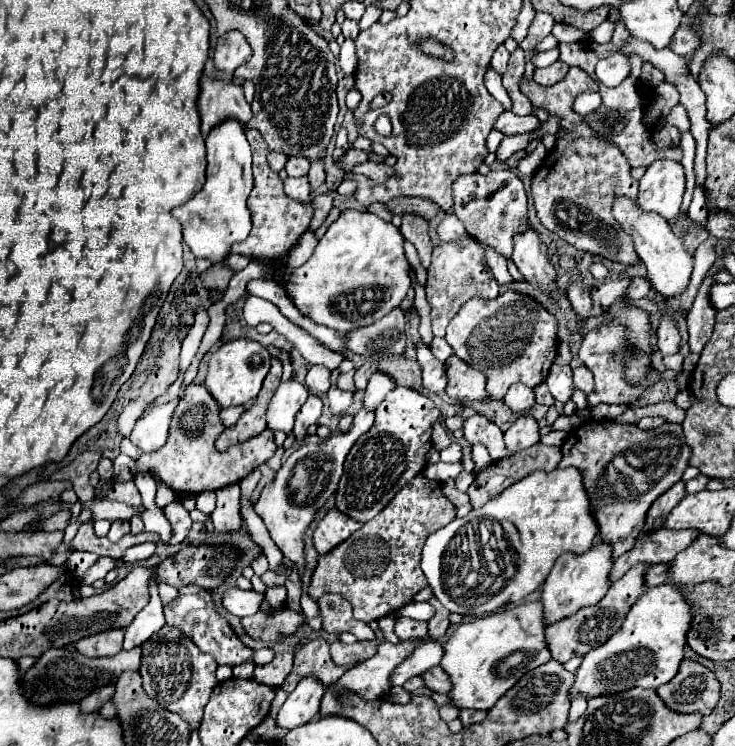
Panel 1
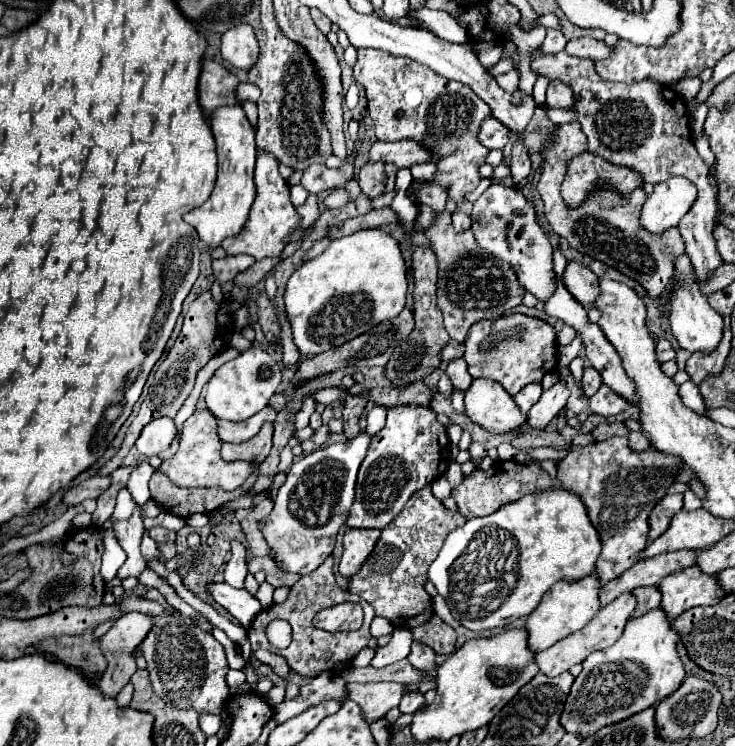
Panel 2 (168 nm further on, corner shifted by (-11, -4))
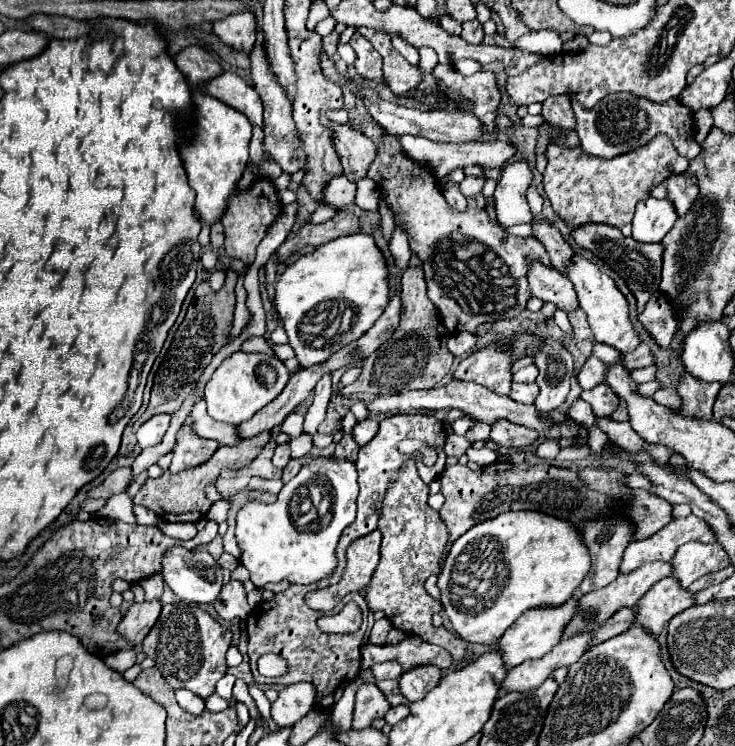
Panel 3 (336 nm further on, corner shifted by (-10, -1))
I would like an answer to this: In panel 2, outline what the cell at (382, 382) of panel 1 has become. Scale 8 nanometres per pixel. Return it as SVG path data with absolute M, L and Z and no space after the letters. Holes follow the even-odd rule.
M374 407L368 411L368 425L366 425L366 435L374 437L386 423L386 409L384 407Z

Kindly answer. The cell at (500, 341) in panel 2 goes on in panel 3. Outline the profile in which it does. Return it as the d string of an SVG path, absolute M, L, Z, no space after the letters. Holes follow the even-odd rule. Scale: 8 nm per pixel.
M491 340L487 346L471 352L465 360L459 362L455 378L473 380L491 388L497 394L507 396L511 392L513 380L513 344L505 340Z

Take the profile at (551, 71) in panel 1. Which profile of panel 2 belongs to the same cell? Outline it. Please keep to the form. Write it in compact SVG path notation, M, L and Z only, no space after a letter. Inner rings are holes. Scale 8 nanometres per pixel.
M552 81L548 85L548 93L546 93L546 107L548 109L572 109L572 91L568 91L568 87L564 87L562 83Z

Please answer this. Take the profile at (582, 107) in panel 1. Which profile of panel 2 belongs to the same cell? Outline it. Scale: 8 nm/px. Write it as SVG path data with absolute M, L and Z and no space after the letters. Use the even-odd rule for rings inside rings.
M548 109L546 115L548 115L548 119L550 119L554 125L560 125L560 123L564 123L564 121L568 121L568 119L576 119L576 111L574 111L574 109L570 109L570 111Z

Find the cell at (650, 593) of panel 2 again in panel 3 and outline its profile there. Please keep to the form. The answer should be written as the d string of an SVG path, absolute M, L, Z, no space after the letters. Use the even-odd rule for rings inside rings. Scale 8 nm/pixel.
M621 608L619 612L615 612L595 634L595 640L591 644L599 644L605 642L621 632L625 632L629 626L633 626L635 622L635 608Z

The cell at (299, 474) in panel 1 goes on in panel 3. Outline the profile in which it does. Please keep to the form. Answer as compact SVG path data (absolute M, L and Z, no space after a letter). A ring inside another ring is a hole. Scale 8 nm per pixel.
M317 456L309 464L301 466L299 474L287 482L277 502L263 504L263 502L249 502L237 514L237 542L241 548L239 562L247 566L251 572L251 580L257 588L265 586L267 582L289 580L291 584L311 584L329 576L335 568L335 546L339 536L347 524L355 520L355 500L357 500L357 470L355 462L351 460L337 460L333 456Z

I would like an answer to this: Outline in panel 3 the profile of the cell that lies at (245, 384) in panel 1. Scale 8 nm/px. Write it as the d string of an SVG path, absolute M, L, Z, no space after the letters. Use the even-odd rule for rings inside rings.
M241 350L233 352L213 372L211 380L205 386L207 414L213 420L237 426L237 424L249 420L265 404L269 404L285 388L287 380L289 380L289 370L275 356L269 356L269 354L247 354L247 352L241 352Z

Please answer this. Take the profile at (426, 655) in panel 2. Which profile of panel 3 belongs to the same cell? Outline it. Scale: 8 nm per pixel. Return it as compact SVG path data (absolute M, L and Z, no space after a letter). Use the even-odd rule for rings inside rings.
M419 666L419 668L409 668L407 672L401 674L399 678L399 688L401 694L409 702L421 700L441 678L441 668L435 666Z

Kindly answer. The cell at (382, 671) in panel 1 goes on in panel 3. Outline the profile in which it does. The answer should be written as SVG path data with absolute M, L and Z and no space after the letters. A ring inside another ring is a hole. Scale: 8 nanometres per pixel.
M299 682L299 684L291 684L285 690L279 692L279 698L271 704L271 718L279 724L279 726L293 726L295 722L299 722L311 708L315 706L315 686L307 684L307 682Z

